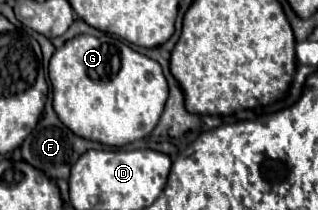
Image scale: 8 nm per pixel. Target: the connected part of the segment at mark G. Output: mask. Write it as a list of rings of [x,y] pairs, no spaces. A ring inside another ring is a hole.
[[[77,35],[49,61],[53,109],[79,137],[121,147],[147,137],[161,119],[167,101],[167,79],[161,65],[125,45],[115,35]]]

